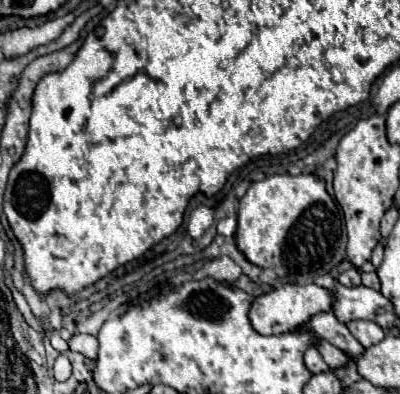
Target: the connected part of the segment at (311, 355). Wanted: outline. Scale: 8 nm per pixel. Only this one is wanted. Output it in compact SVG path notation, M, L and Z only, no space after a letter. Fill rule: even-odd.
M309 348L309 350L305 352L305 366L307 366L313 374L321 374L321 372L327 372L327 370L329 370L329 366L325 364L325 360L321 358L321 354L319 354L317 348Z

